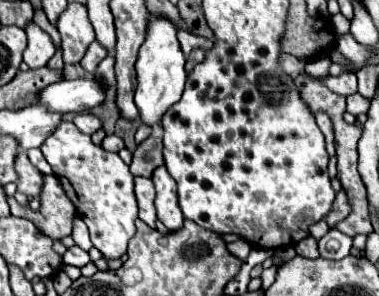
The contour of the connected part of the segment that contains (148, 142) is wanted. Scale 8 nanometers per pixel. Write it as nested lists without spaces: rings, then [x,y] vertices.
[[[149,137],[145,139],[133,153],[133,163],[131,163],[131,173],[135,177],[151,177],[157,167],[163,165],[163,155],[161,155],[161,139]]]

